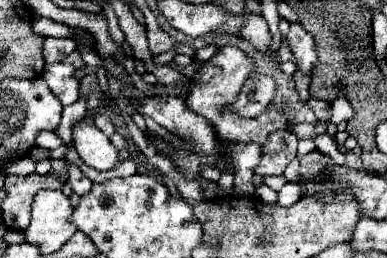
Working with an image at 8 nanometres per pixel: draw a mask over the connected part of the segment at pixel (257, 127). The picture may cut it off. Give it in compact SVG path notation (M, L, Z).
M222 47L222 49L218 49L218 53L212 59L208 59L206 63L200 65L200 69L196 71L196 75L192 79L188 79L190 89L188 89L184 103L188 103L188 107L192 107L192 111L196 111L198 115L204 115L204 119L208 119L208 123L212 123L212 127L216 127L216 135L220 135L220 139L224 139L224 143L260 143L260 145L264 145L270 133L285 129L288 124L287 118L271 107L253 119L241 118L234 115L232 111L228 111L228 107L234 103L238 91L242 89L246 77L252 75L252 71L254 71L252 63L238 47Z

